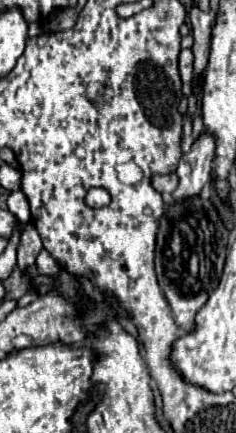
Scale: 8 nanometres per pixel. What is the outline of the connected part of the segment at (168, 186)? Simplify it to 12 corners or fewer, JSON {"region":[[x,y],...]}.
{"region":[[176,173],[158,175],[152,179],[160,191],[164,204],[172,199],[172,191],[178,187]]}

